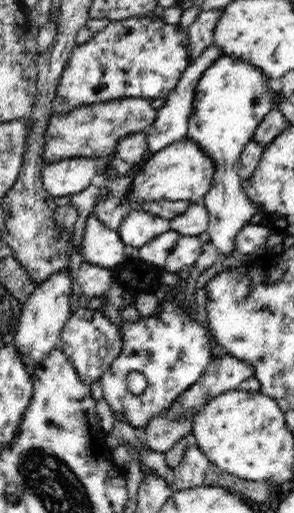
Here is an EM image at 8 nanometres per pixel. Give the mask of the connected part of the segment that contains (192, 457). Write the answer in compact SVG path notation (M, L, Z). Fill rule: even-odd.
M193 443L184 453L184 458L173 470L174 490L188 490L204 484L206 471L212 468L210 459L200 451L200 447Z

